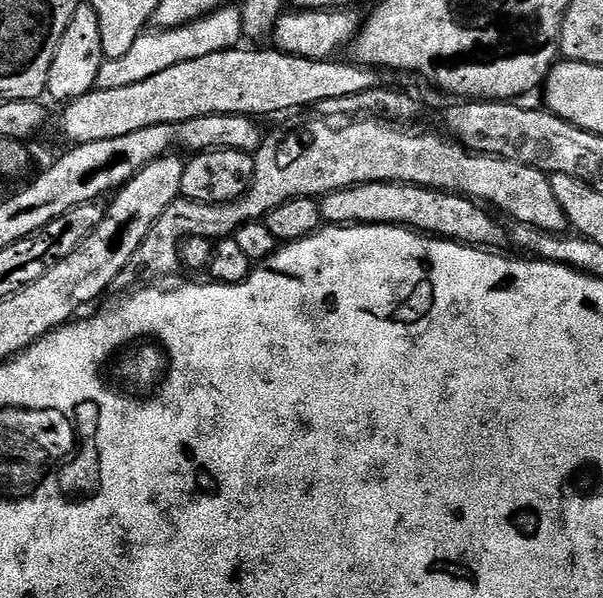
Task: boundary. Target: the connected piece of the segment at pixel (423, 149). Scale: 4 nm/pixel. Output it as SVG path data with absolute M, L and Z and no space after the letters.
M312 114L301 115L304 116L301 120L288 120L265 135L260 144L256 173L252 175L248 189L237 200L203 204L181 198L166 206L162 218L154 222L142 246L134 250L134 258L126 262L119 287L131 289L137 283L136 276L145 276L148 279L145 281L152 282L155 276L168 276L181 270L181 241L190 236L204 236L213 242L232 238L242 226L263 221L270 210L282 206L282 202L290 202L299 196L319 198L334 190L370 182L439 188L441 192L455 192L458 196L483 202L497 213L505 212L509 221L518 224L557 234L569 231L566 214L562 206L558 206L558 198L554 198L549 173L534 166L497 156L473 154L447 134L408 132L412 130L396 122L375 118L348 118L337 122L319 114L308 115Z

